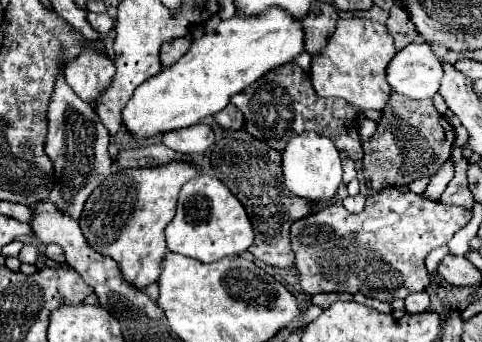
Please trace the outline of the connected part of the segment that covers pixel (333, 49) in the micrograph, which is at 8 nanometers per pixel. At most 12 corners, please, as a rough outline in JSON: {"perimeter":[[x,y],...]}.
{"perimeter":[[339,19],[311,59],[321,97],[379,111],[395,47],[385,25]]}

